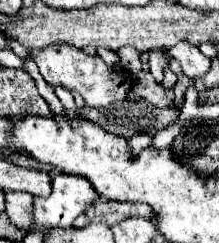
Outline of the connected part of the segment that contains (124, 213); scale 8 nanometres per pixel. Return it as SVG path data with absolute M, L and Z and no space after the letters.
M100 200L94 206L88 208L88 212L84 216L80 216L76 220L74 226L88 226L92 222L104 222L108 226L114 226L116 222L122 222L126 218L148 218L150 222L154 222L156 218L152 218L152 208L146 204L136 204L136 202L116 202L116 200Z

